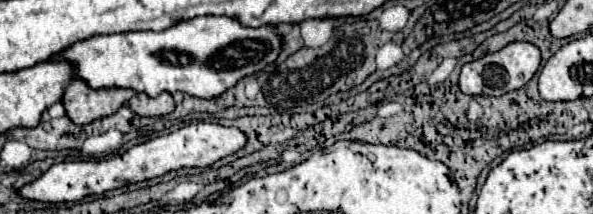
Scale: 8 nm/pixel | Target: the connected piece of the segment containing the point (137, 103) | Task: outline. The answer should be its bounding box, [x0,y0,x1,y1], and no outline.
[128,93,174,117]

